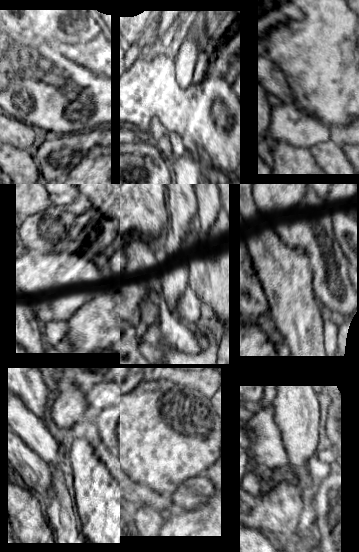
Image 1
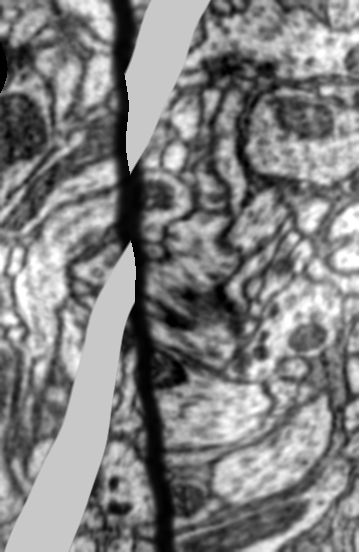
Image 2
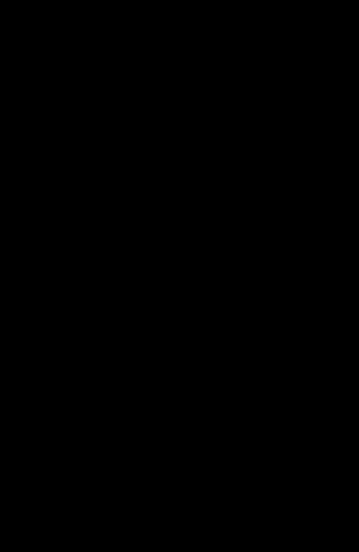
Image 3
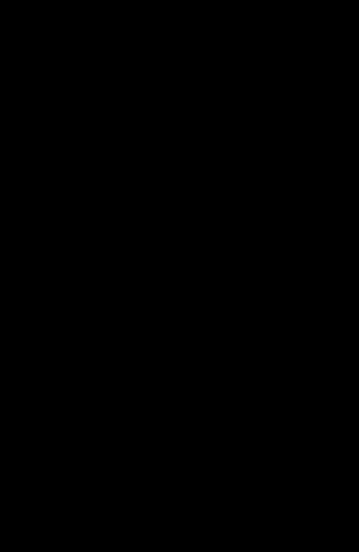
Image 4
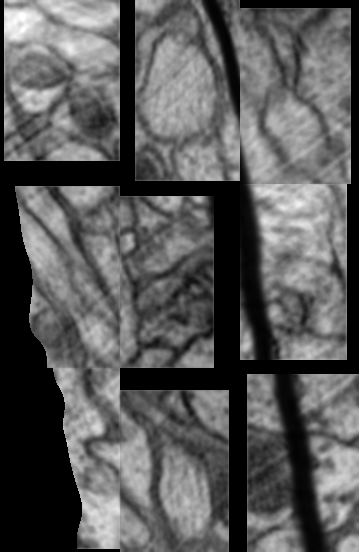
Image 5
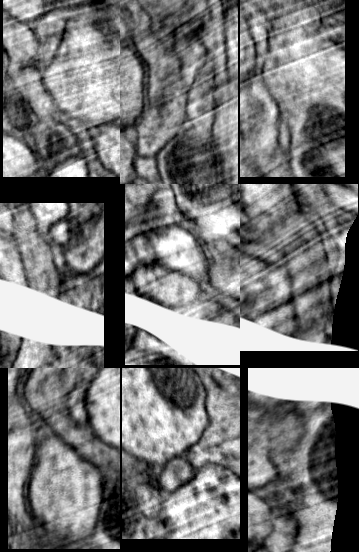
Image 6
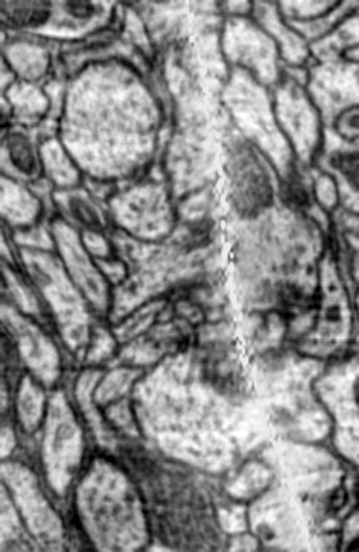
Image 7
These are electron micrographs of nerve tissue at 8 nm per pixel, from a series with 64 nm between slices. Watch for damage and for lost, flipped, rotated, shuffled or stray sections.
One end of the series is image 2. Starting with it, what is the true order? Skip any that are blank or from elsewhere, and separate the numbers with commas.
2, 1, 6, 5, 7

